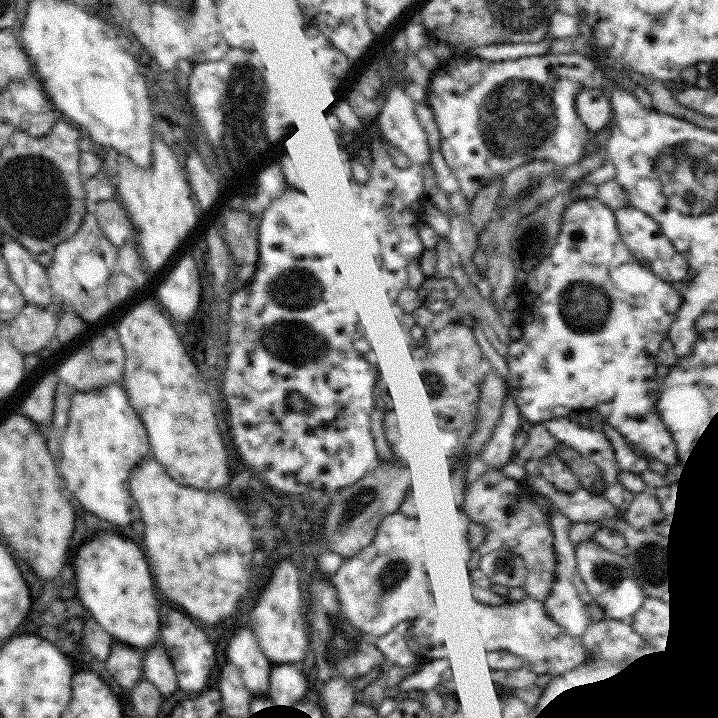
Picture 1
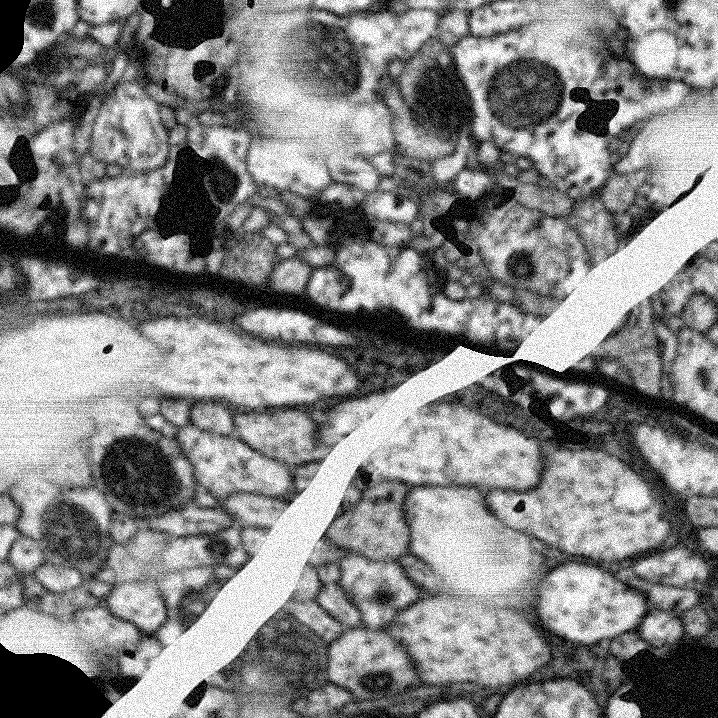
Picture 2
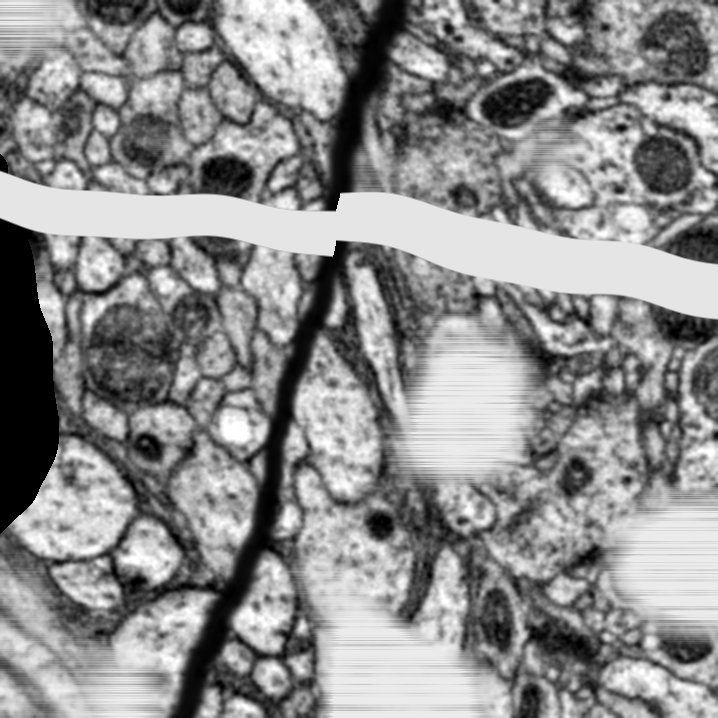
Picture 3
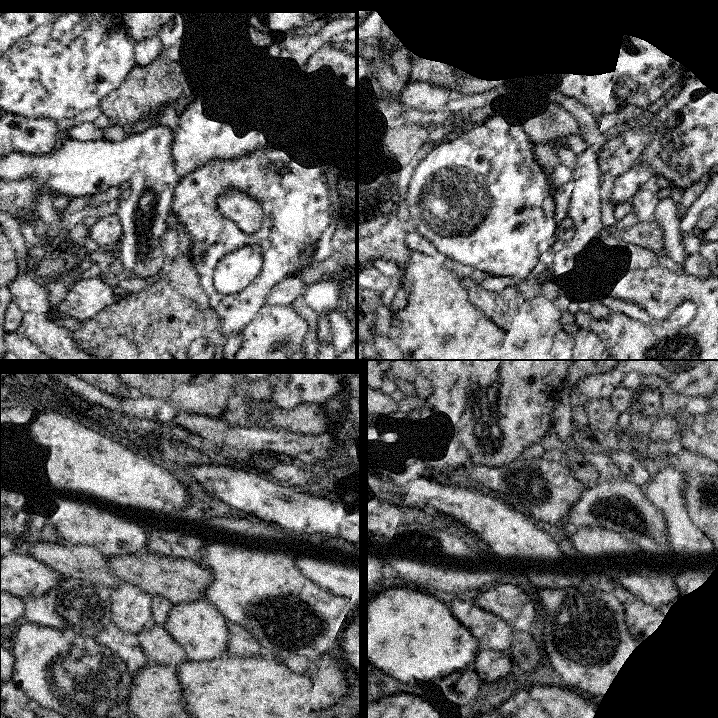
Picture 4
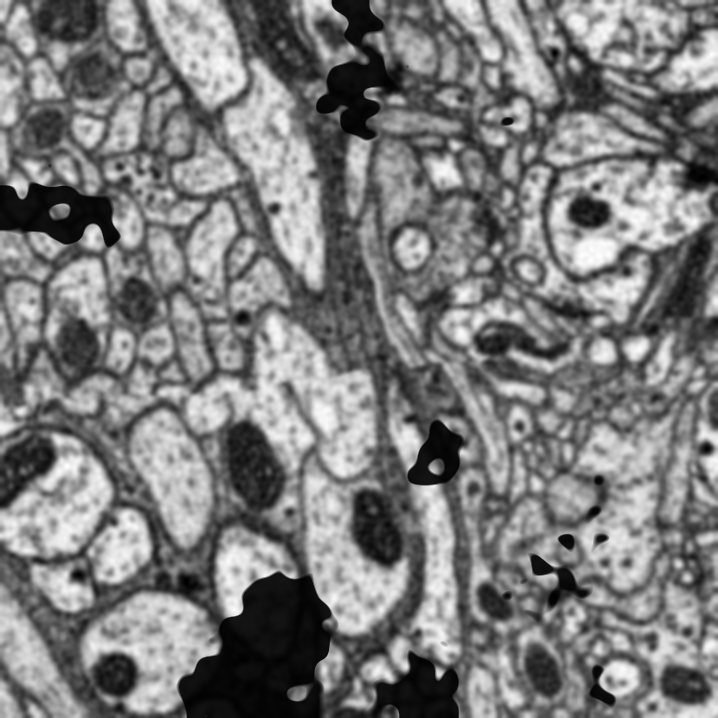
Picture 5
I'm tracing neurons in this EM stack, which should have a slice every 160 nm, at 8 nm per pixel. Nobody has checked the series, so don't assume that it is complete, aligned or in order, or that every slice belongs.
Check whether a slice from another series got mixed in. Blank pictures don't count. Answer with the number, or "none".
none

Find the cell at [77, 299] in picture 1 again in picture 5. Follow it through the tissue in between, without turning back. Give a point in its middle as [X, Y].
[207, 247]

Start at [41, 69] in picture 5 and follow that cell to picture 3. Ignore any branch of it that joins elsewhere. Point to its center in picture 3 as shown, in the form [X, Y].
[93, 56]

